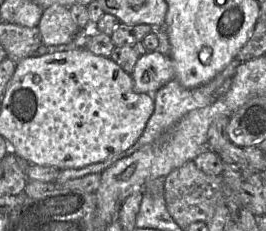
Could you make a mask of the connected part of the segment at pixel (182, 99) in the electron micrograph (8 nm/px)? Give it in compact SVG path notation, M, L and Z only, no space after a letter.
M233 60L214 79L212 79L211 81L204 85L192 89L183 87L177 79L173 78L154 94L155 107L153 114L147 121L143 134L132 147L118 154L113 155L102 162L90 164L81 168L67 168L64 170L60 170L54 182L60 185L68 180L79 178L87 174L101 173L103 170L105 170L118 160L131 155L132 153L139 150L145 145L153 143L159 137L161 137L166 131L172 128L177 122L179 122L187 113L189 113L192 110L204 108L212 104L218 97L223 95L229 88L229 83L233 75L235 74L237 67L240 64L241 62Z

